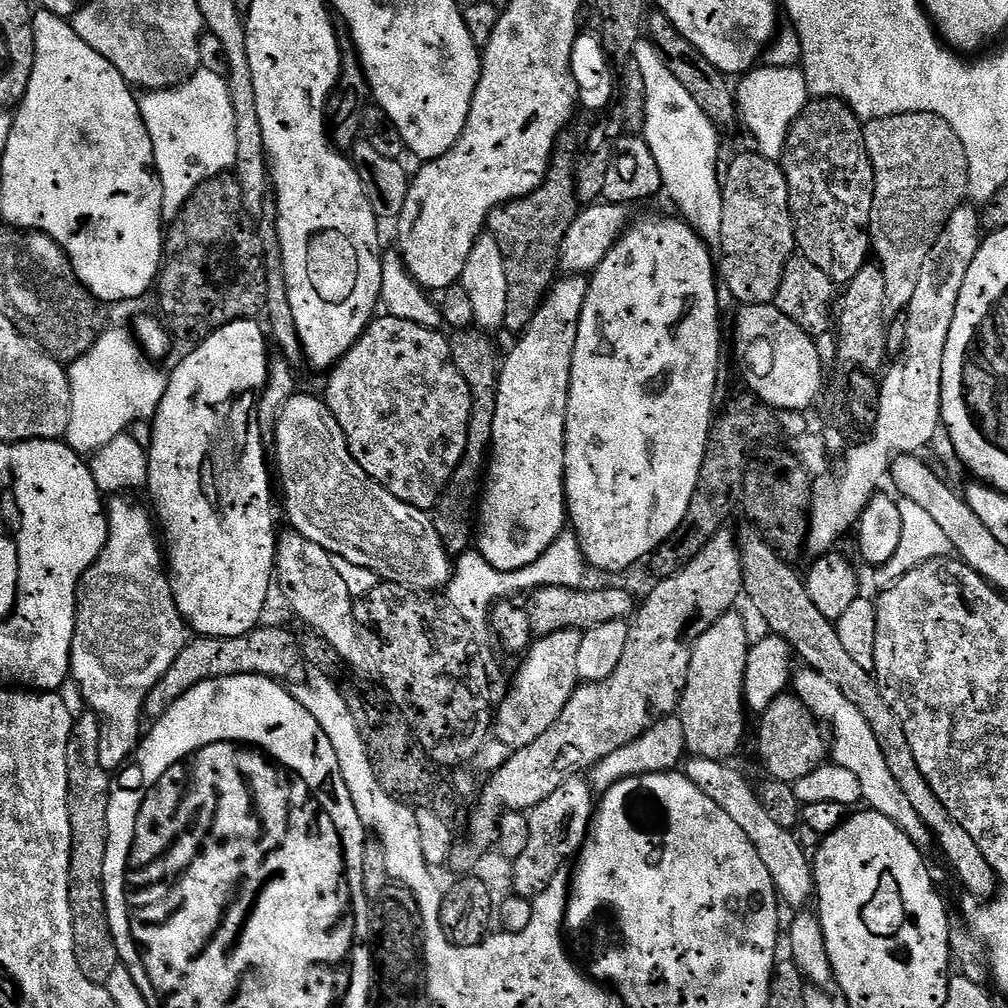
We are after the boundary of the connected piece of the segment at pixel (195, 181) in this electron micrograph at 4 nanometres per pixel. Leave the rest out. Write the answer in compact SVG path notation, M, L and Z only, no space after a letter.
M201 70L178 88L145 91L139 101L142 122L154 146L155 170L162 182L164 214L175 218L199 184L223 176L236 167L234 106L228 81L223 76Z

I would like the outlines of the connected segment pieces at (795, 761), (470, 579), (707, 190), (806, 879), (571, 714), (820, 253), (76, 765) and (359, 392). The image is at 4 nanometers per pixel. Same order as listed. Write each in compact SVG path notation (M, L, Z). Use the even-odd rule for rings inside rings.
M783 694L774 701L772 705L759 717L760 720L760 758L768 770L768 776L773 780L781 780L790 785L796 781L806 778L806 774L814 774L821 764L825 763L830 756L830 744L820 733L821 725L818 723L812 711L801 702L794 694Z
M565 530L548 548L546 554L542 554L542 558L538 558L538 562L534 562L525 568L519 568L513 572L503 572L502 570L494 570L494 566L490 566L490 562L486 562L486 558L482 558L479 550L469 550L459 553L455 557L454 567L452 570L452 578L446 585L446 599L448 603L454 606L454 610L458 610L458 614L462 614L462 618L466 618L466 622L473 626L487 625L490 620L490 613L497 604L507 601L515 592L531 593L538 588L549 588L550 586L558 586L559 588L579 588L585 582L584 568L586 569L586 561L584 551L580 548L580 539L576 536L575 531Z
M651 42L637 44L634 56L642 70L643 81L646 82L645 128L642 135L654 154L654 162L658 162L658 170L662 170L663 191L666 196L668 192L669 198L676 203L677 210L681 212L677 213L684 223L690 225L709 248L719 249L722 238L722 172L716 169L716 163L720 160L720 140L716 137L718 129L710 122L710 118L706 118L706 114L702 114L698 102L690 98L686 86L682 86L682 82L678 82L678 78L666 70L666 62Z
M692 756L683 765L684 775L694 782L707 796L714 798L738 826L742 826L742 831L746 833L746 838L754 842L754 850L758 850L758 858L766 862L766 870L770 870L770 878L774 878L776 895L785 905L788 904L792 910L800 910L805 907L807 900L813 899L816 890L816 878L814 875L814 864L804 853L804 848L800 845L797 833L790 828L777 826L770 819L770 814L762 806L759 791L739 772L736 768L731 768L731 763L722 760L711 760L701 756ZM688 764L688 765L687 765ZM788 903L788 904L787 904Z
M721 530L717 536L710 538L710 542L706 542L698 558L682 566L682 570L678 570L673 576L665 576L655 582L657 584L653 586L652 593L642 600L634 619L628 624L626 651L623 652L614 674L610 674L610 678L602 682L581 683L570 702L566 702L566 710L562 710L558 722L554 722L554 726L550 726L550 730L546 730L546 734L542 734L538 742L530 742L530 746L515 752L497 772L487 777L488 785L485 788L483 785L478 796L480 805L473 810L472 821L468 824L468 844L457 843L452 849L450 868L453 873L467 873L471 869L468 867L472 860L478 859L480 852L495 845L500 818L505 812L527 813L538 806L542 798L547 798L554 790L558 790L558 786L562 786L566 778L587 773L598 761L606 758L606 754L614 754L618 746L630 746L630 742L642 738L642 734L646 734L650 726L656 725L679 709L686 686L686 674L690 670L692 645L707 628L718 622L718 618L737 607L736 599L741 599L744 591L744 574L737 537L733 533L731 536L728 530Z
M835 98L813 99L802 110L794 123L784 147L782 167L786 174L792 221L796 227L797 249L822 274L826 274L838 286L847 286L870 260L870 210L874 202L876 175L868 157L864 141L864 124L842 100Z
M85 711L85 716L77 715L72 721L72 733L66 746L66 774L68 775L68 809L72 827L72 861L70 862L70 906L74 926L74 946L78 966L86 978L95 984L107 985L108 979L117 965L120 955L110 930L108 907L104 897L104 867L106 866L106 846L108 845L108 805L112 795L110 774L98 762L98 742L100 741L100 718L95 712Z
M377 315L368 325L367 330L360 335L356 345L344 355L343 360L335 368L327 373L328 385L325 386L324 392L322 391L322 399L334 414L334 418L338 418L338 426L342 426L342 434L346 434L348 449L358 462L358 466L362 466L362 470L366 470L366 474L370 474L370 478L374 478L374 482L378 482L386 490L390 490L390 494L394 494L394 498L398 498L415 508L425 510L435 509L436 505L439 504L440 496L452 480L454 470L462 462L466 450L468 427L470 426L470 410L472 409L470 386L466 386L466 378L462 378L458 366L454 366L452 345L449 337L443 336L442 333L443 331L427 328L418 322L410 322L397 316Z

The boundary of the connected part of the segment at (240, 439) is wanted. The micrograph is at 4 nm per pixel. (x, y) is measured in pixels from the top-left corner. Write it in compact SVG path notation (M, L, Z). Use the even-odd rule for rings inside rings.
M253 318L250 320L235 320L234 322L230 322L226 326L222 326L217 330L214 334L210 334L205 338L205 340L199 341L195 345L196 348L193 350L189 356L184 356L180 360L180 365L177 366L173 372L170 372L168 376L168 385L166 386L166 390L164 391L164 397L162 398L162 402L158 406L158 410L156 411L156 415L152 417L150 421L150 427L152 427L152 445L149 443L147 445L147 453L148 453L148 462L149 462L149 476L148 476L148 484L146 487L147 494L152 495L152 504L151 507L154 509L155 519L158 521L159 527L162 529L162 540L166 545L166 571L168 574L168 581L170 582L170 586L172 587L172 593L174 594L174 602L178 606L178 610L180 611L180 617L184 620L184 623L188 625L189 629L197 637L209 636L210 638L238 638L239 636L245 636L247 632L252 631L253 628L257 627L261 623L260 615L264 612L264 607L268 604L268 591L273 591L274 588L274 569L276 567L276 541L278 539L278 527L276 528L276 520L272 517L272 482L274 486L274 480L268 477L268 468L270 472L270 460L264 457L264 440L266 440L265 433L261 432L260 424L261 420L257 416L257 404L260 401L260 396L264 392L264 388L267 386L268 382L268 367L270 363L270 355L268 356L268 346L270 348L269 341L266 339L265 329L262 327L260 329L261 321L259 319Z

